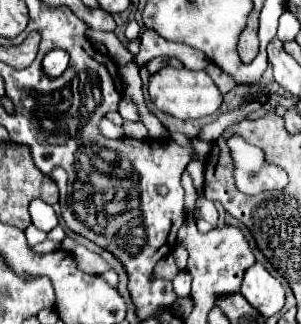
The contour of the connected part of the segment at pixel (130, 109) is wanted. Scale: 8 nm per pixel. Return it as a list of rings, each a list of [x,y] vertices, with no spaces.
[[[126,95],[122,96],[122,99],[118,106],[118,112],[120,113],[122,118],[125,120],[129,120],[129,121],[133,121],[133,122],[140,121],[140,116],[138,114],[136,105]]]

